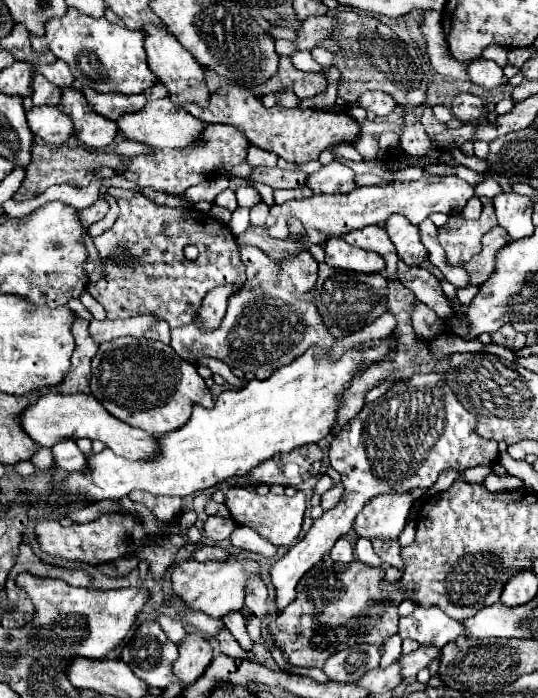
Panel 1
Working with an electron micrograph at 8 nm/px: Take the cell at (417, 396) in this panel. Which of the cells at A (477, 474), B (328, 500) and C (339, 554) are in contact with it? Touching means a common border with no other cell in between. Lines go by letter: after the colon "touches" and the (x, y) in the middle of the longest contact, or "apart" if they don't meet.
A: touches (475, 466)
B: touches (339, 500)
C: touches (333, 544)

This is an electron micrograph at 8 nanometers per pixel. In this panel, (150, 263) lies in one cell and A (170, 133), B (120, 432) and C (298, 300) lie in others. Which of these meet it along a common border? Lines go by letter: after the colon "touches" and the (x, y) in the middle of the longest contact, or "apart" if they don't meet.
A: apart
B: apart
C: touches (244, 264)

